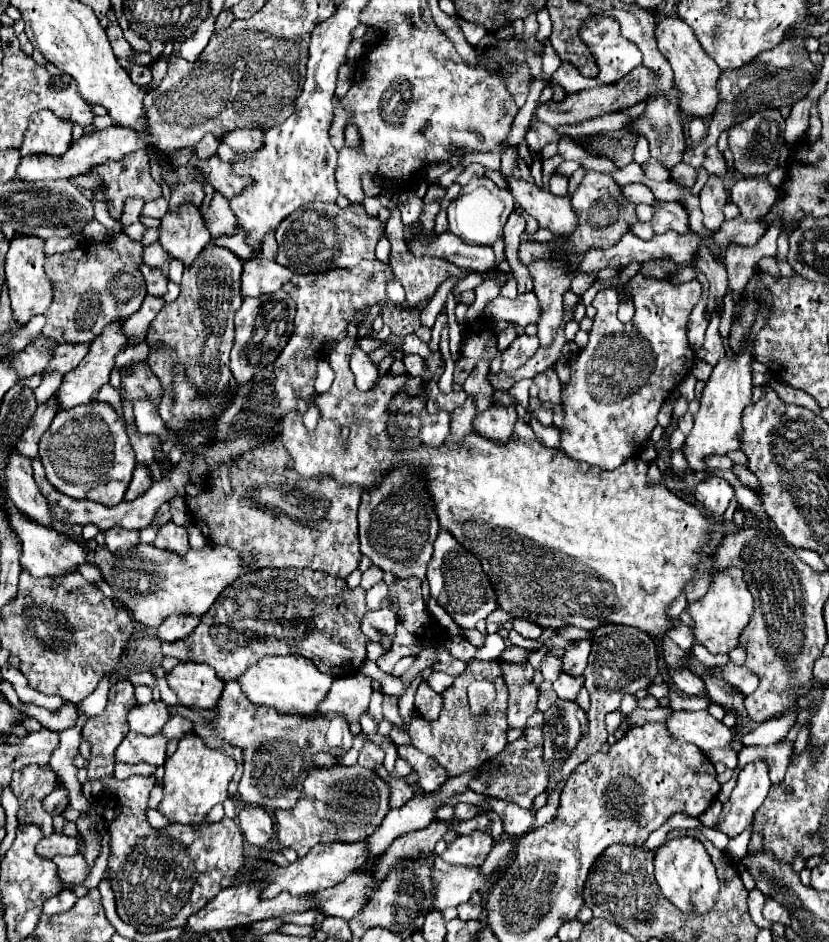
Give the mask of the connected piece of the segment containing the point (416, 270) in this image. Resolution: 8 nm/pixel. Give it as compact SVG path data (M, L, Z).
M390 257L390 267L402 287L406 289L408 307L420 307L434 297L438 287L450 277L468 277L470 273L480 273L484 279L494 279L498 285L506 285L506 273L492 271L470 271L460 269L444 259L426 257Z

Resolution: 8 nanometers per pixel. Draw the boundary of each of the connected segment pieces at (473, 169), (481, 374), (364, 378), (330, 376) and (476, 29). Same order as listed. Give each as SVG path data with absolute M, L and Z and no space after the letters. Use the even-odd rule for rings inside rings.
M476 163L476 165L466 167L466 171L458 177L458 183L460 183L460 185L466 185L466 183L472 181L474 177L484 177L484 175L486 175L486 167L482 167L480 163Z
M482 359L482 361L478 361L476 369L470 373L470 377L462 385L466 395L472 401L476 401L478 413L482 413L482 411L486 411L486 409L490 409L494 405L492 395L494 395L496 389L492 387L492 383L488 379L488 373L490 373L490 363L486 359Z
M356 347L352 351L352 355L350 355L350 369L356 375L356 387L360 391L372 389L372 385L374 385L374 381L378 377L378 369L372 363L372 359L360 347Z
M322 359L322 361L318 363L318 377L316 377L316 385L314 385L314 389L316 389L318 393L326 393L326 391L330 389L332 381L334 381L334 371L330 369L328 361Z
M464 21L461 24L461 31L463 32L466 40L473 46L484 38L485 36L491 36L482 25Z

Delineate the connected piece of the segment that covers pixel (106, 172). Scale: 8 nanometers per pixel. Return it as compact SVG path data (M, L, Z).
M144 151L130 153L120 161L106 161L104 165L96 165L96 169L90 169L90 173L102 177L102 193L106 195L108 213L114 221L120 219L126 199L140 197L144 203L148 203L162 197L162 187L152 179Z

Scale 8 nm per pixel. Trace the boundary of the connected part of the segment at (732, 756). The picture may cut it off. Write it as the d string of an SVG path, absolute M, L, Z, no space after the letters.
M713 749L710 750L707 756L712 763L716 763L716 761L723 761L729 769L735 769L737 766L738 754L734 750L723 749L720 750L720 752L716 752L716 749Z

